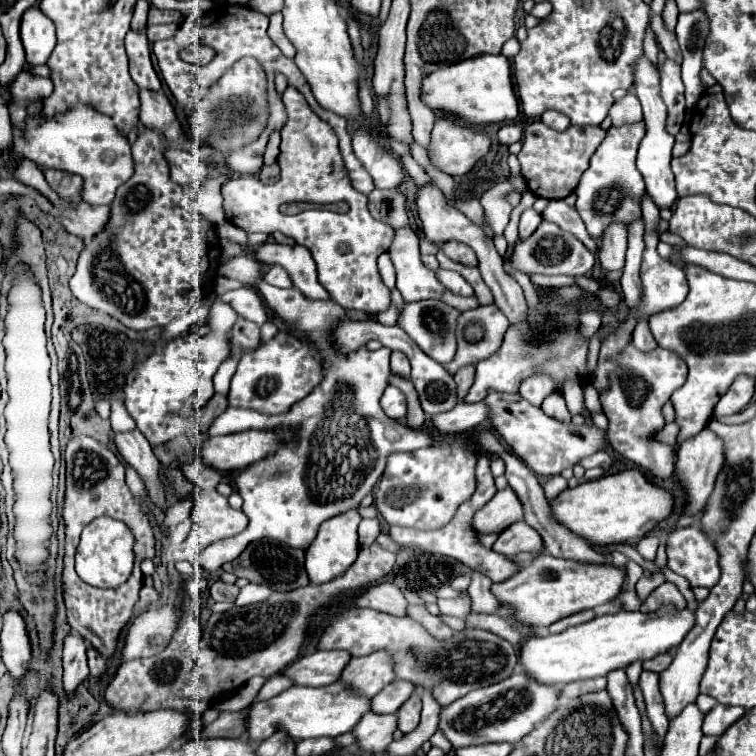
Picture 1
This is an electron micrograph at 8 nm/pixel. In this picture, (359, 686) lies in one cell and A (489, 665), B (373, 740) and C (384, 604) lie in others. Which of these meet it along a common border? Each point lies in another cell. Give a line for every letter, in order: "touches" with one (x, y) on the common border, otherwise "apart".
A: touches (380, 651)
B: apart
C: apart

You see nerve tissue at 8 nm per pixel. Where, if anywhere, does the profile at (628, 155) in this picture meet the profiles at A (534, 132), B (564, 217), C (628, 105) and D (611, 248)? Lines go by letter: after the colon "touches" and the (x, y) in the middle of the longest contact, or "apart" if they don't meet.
A: touches (589, 161)
B: touches (585, 225)
C: touches (627, 123)
D: touches (613, 223)

